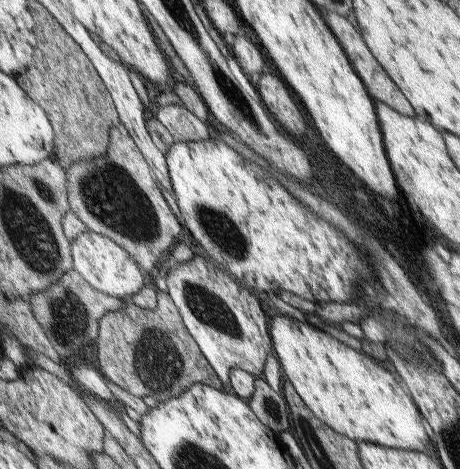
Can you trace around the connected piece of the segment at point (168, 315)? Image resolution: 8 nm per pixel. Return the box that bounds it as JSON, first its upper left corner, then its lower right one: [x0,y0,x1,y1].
[133,290,223,400]

